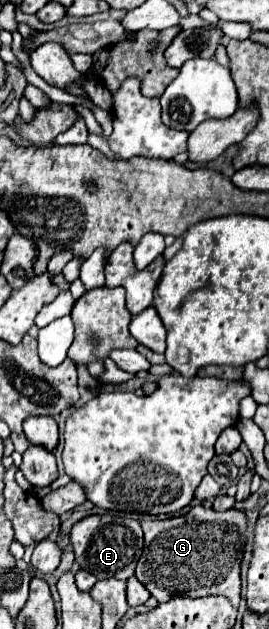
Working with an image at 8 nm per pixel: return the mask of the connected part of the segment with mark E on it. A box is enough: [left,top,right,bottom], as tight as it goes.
[70,513,144,579]

